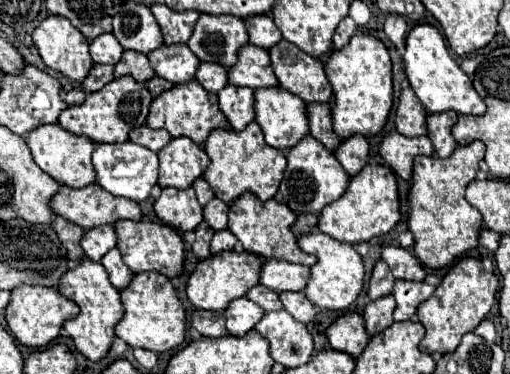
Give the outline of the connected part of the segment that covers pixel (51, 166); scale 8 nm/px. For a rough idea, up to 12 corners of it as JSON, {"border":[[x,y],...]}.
{"border":[[55,125],[27,135],[35,163],[57,183],[95,183],[95,143]]}

